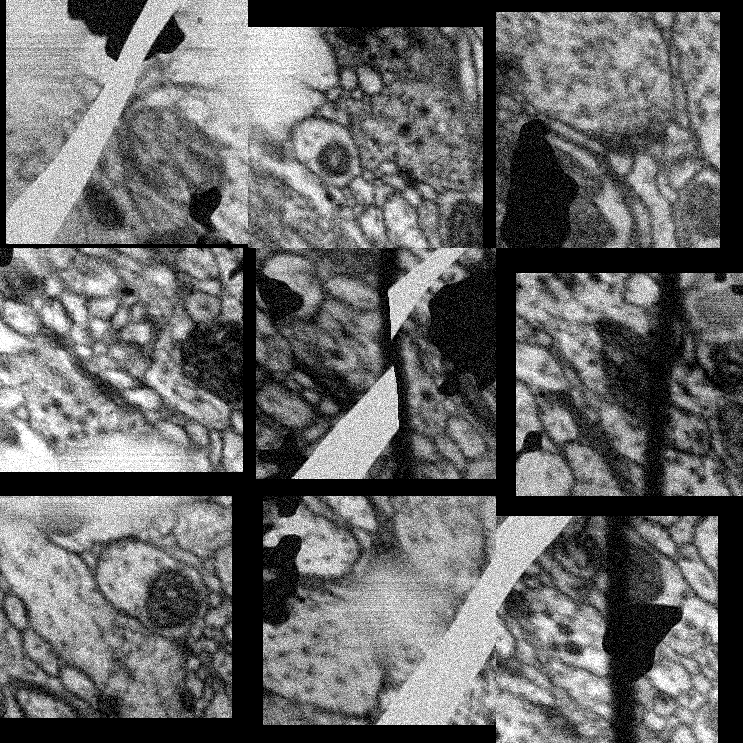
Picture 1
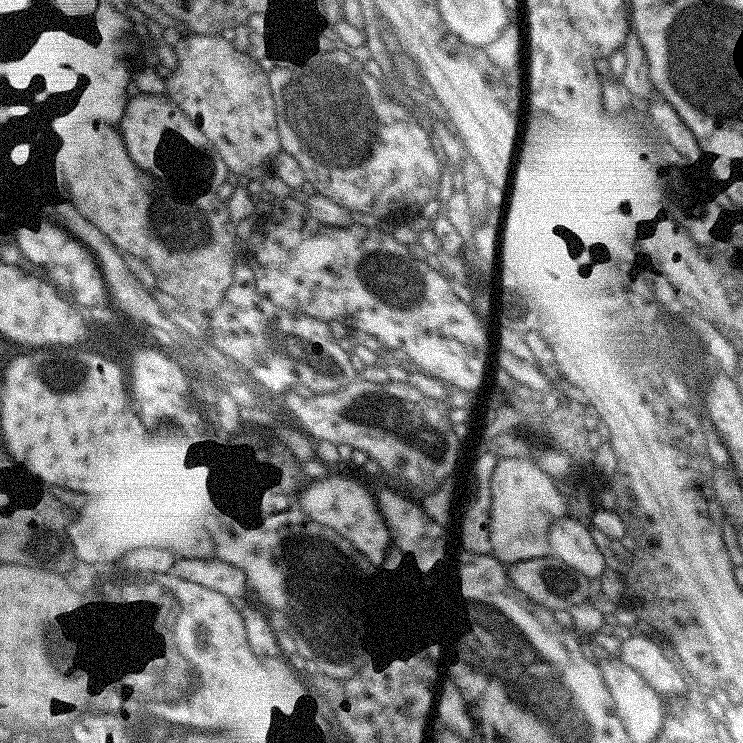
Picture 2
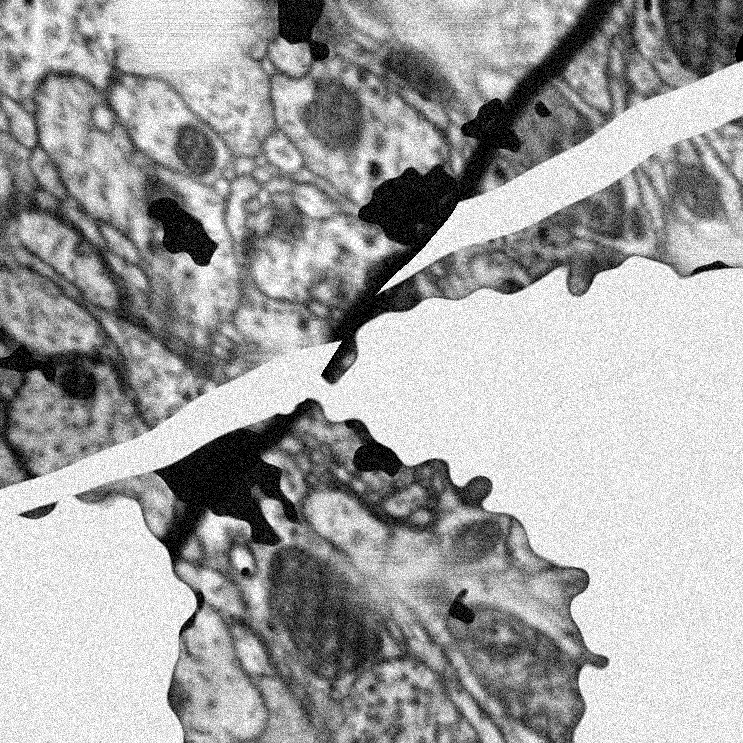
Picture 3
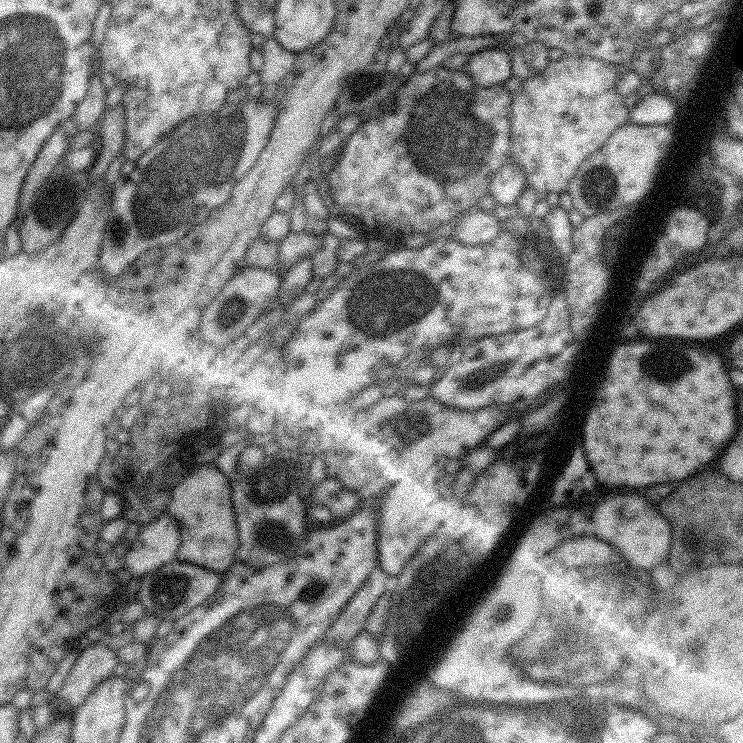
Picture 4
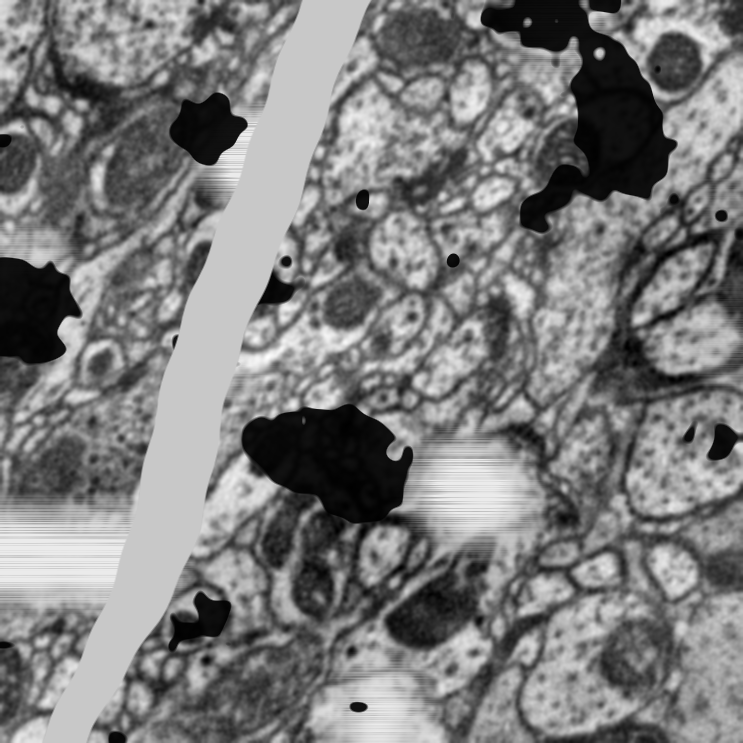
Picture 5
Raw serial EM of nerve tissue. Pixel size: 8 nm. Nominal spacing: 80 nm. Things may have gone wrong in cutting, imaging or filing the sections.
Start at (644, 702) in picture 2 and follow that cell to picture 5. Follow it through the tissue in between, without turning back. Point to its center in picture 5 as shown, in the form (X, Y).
(35, 742)

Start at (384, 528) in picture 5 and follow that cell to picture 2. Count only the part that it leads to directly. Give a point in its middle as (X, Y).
(343, 503)

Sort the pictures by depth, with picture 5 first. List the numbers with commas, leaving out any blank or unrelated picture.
5, 1, 3, 4, 2

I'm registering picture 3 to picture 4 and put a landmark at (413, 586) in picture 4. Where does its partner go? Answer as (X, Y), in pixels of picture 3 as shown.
(350, 589)

